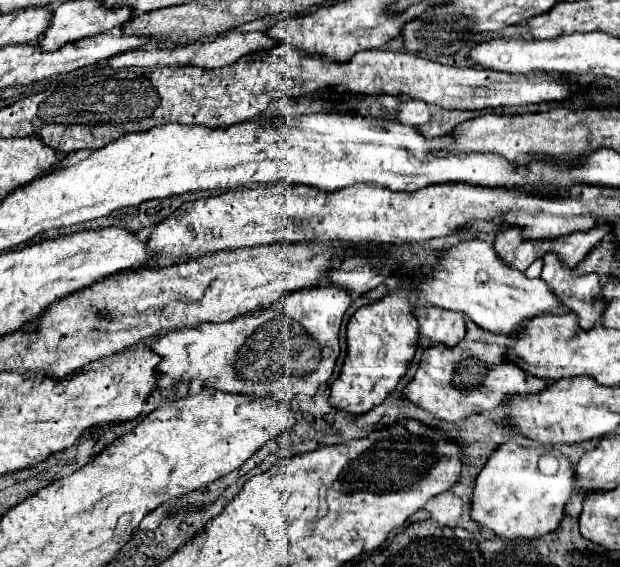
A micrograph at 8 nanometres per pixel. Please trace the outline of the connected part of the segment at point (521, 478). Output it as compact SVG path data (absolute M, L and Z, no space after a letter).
M513 442L499 446L479 472L471 496L471 518L499 538L539 538L559 526L563 506L575 490L571 462L553 448L523 448Z

